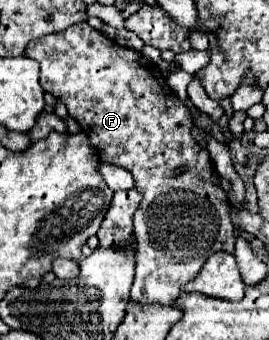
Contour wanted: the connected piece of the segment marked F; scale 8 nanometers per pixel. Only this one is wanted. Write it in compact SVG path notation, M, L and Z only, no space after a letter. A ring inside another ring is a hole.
M85 22L69 26L69 30L31 40L25 48L25 56L41 64L43 90L65 102L69 116L77 120L81 130L89 136L91 144L99 152L101 162L129 170L135 178L135 188L143 194L141 206L135 212L137 270L131 300L145 304L173 304L181 288L199 274L201 266L211 254L219 250L233 254L235 246L227 192L219 186L219 176L215 174L215 166L207 148L199 146L191 136L193 118L189 108L167 86L167 80L155 62L133 48L119 46L115 40ZM177 168L185 170L177 174Z

